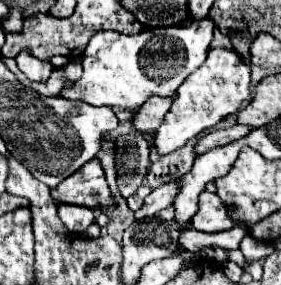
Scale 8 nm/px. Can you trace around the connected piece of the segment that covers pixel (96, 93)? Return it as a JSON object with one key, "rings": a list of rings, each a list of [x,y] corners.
{"rings":[[[208,16],[202,20],[190,20],[182,26],[170,28],[152,28],[142,30],[140,34],[118,34],[118,32],[98,32],[90,38],[86,50],[82,55],[82,76],[71,88],[63,88],[60,96],[72,100],[82,101],[90,106],[110,106],[110,108],[124,108],[124,110],[138,110],[142,102],[150,96],[174,96],[178,86],[206,60],[206,52],[212,42],[212,32],[215,25]]]}

